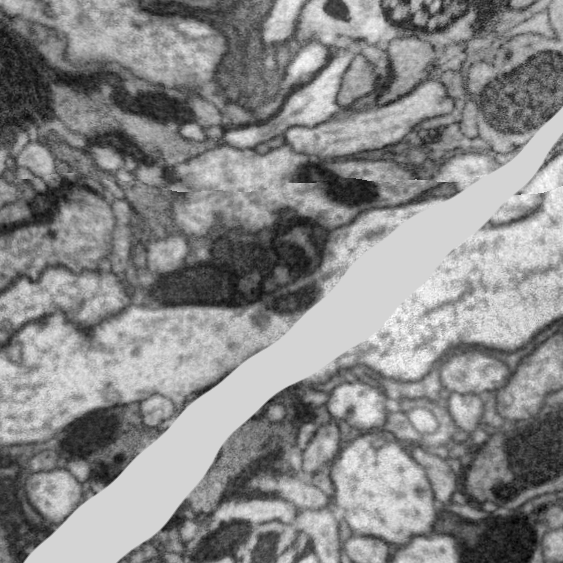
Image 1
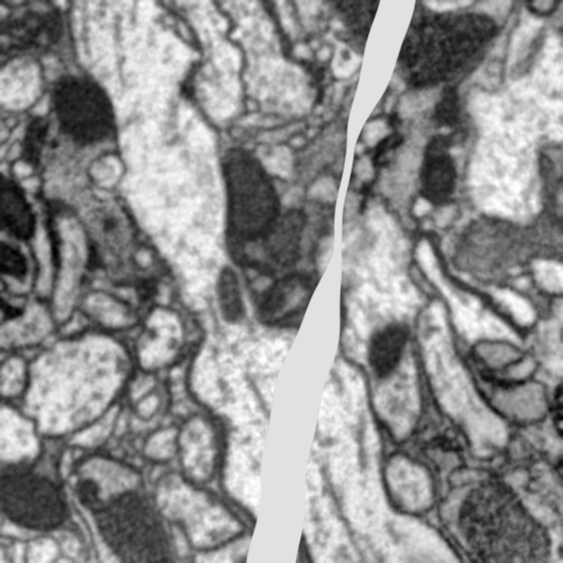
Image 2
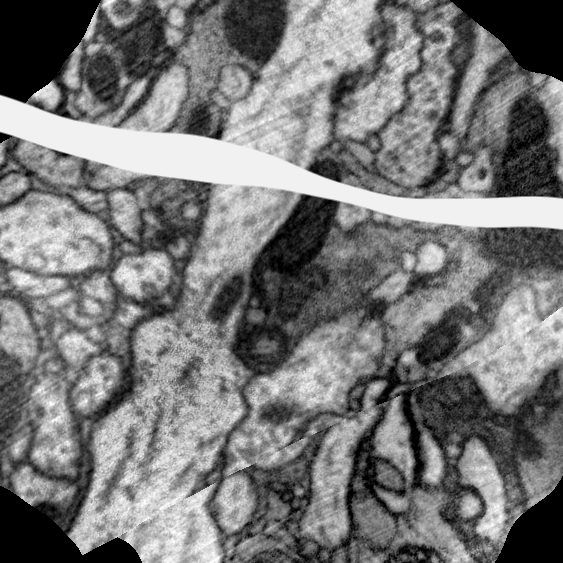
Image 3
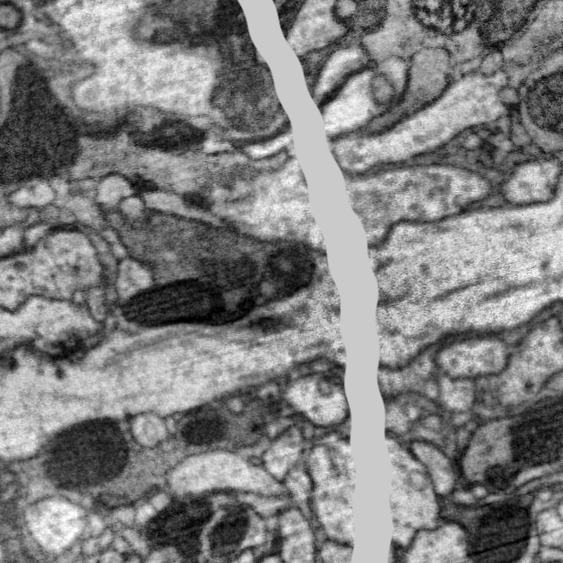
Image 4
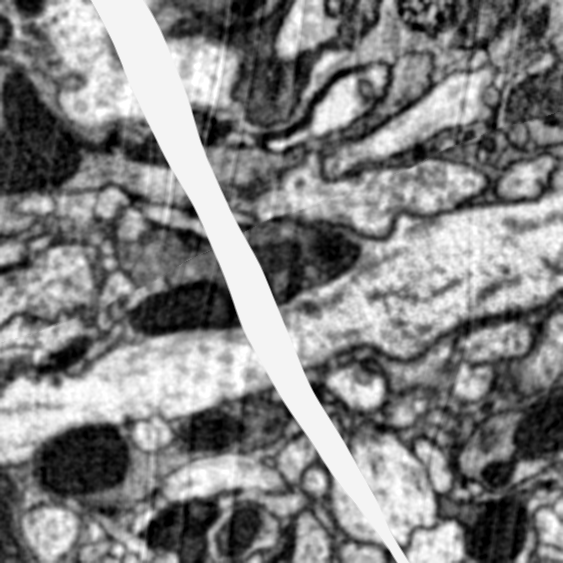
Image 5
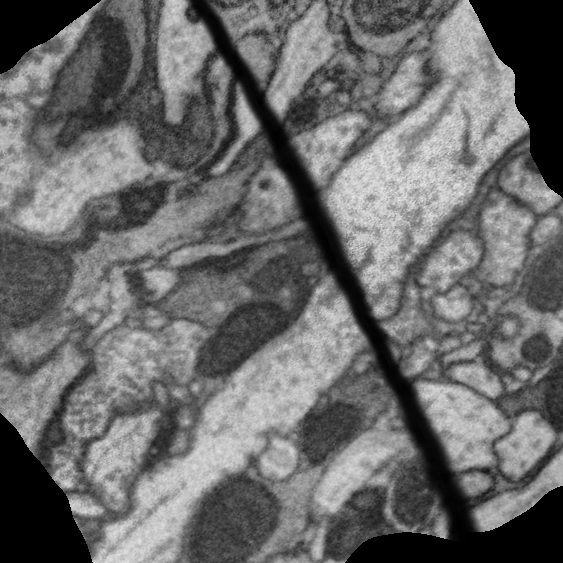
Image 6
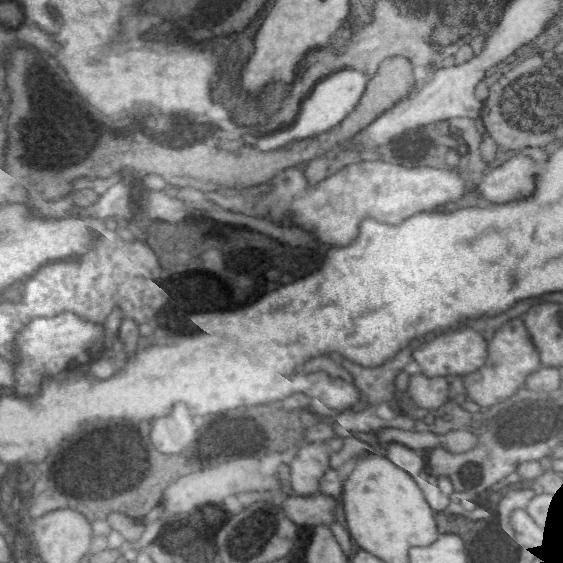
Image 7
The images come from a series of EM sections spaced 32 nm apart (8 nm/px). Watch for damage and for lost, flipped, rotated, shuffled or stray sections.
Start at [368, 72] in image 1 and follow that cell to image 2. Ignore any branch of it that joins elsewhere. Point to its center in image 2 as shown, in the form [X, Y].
[497, 357]

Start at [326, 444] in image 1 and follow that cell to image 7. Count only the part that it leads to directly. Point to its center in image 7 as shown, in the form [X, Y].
[311, 462]

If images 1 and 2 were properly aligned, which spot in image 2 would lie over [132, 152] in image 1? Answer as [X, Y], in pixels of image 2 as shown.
[386, 153]

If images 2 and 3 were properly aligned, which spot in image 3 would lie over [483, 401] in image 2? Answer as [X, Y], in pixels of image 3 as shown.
[346, 496]

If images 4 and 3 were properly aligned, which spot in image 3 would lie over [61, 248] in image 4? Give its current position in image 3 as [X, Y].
[418, 162]

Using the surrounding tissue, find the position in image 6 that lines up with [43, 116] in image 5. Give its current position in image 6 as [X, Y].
[13, 245]

